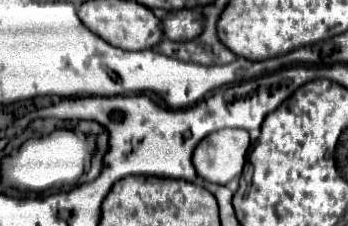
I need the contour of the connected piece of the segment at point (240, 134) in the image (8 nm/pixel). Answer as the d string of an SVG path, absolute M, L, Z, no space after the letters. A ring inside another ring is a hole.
M222 128L208 134L194 150L192 164L200 178L214 184L228 184L240 176L246 154L250 148L250 136L246 130Z

